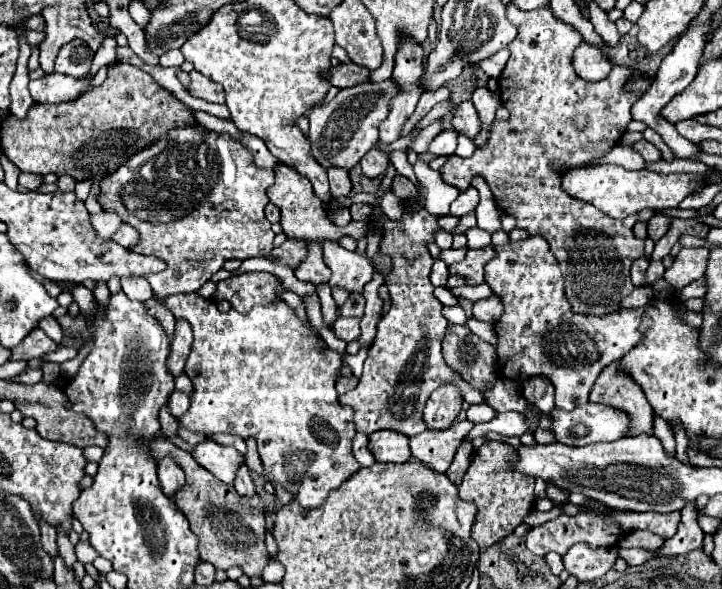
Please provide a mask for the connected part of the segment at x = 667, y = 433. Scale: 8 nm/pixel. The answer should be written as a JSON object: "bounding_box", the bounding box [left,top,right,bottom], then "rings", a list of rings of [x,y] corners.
{"bounding_box":[654,416,674,454],"rings":[[[654,416],[654,436],[660,438],[660,442],[668,454],[674,454],[674,434],[672,434],[670,426],[666,424],[666,420],[660,420],[658,416]]]}

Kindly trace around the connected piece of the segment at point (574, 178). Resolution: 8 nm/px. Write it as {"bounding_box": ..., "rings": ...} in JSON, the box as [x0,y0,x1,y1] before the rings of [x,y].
{"bounding_box":[562,164,704,218],"rings":[[[602,164],[602,166],[592,166],[592,168],[586,166],[586,168],[568,170],[564,174],[562,186],[570,196],[596,206],[606,216],[626,218],[628,214],[640,212],[644,208],[654,208],[654,210],[674,208],[690,194],[694,180],[704,180],[704,178],[696,174],[658,174],[650,170],[630,172],[614,164]]]}

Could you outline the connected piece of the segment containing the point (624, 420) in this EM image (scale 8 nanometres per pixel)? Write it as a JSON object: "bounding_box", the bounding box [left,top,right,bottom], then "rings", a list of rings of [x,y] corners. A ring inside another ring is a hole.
{"bounding_box":[554,404,630,446],"rings":[[[586,404],[572,412],[554,408],[556,440],[568,446],[586,446],[592,442],[614,442],[624,438],[630,426],[630,416],[606,404]]]}

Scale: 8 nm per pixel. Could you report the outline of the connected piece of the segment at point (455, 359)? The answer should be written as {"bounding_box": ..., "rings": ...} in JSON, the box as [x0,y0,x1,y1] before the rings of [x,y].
{"bounding_box":[442,324,498,390],"rings":[[[450,324],[442,342],[446,364],[462,374],[474,388],[486,390],[498,376],[496,348],[480,340],[466,326]]]}

